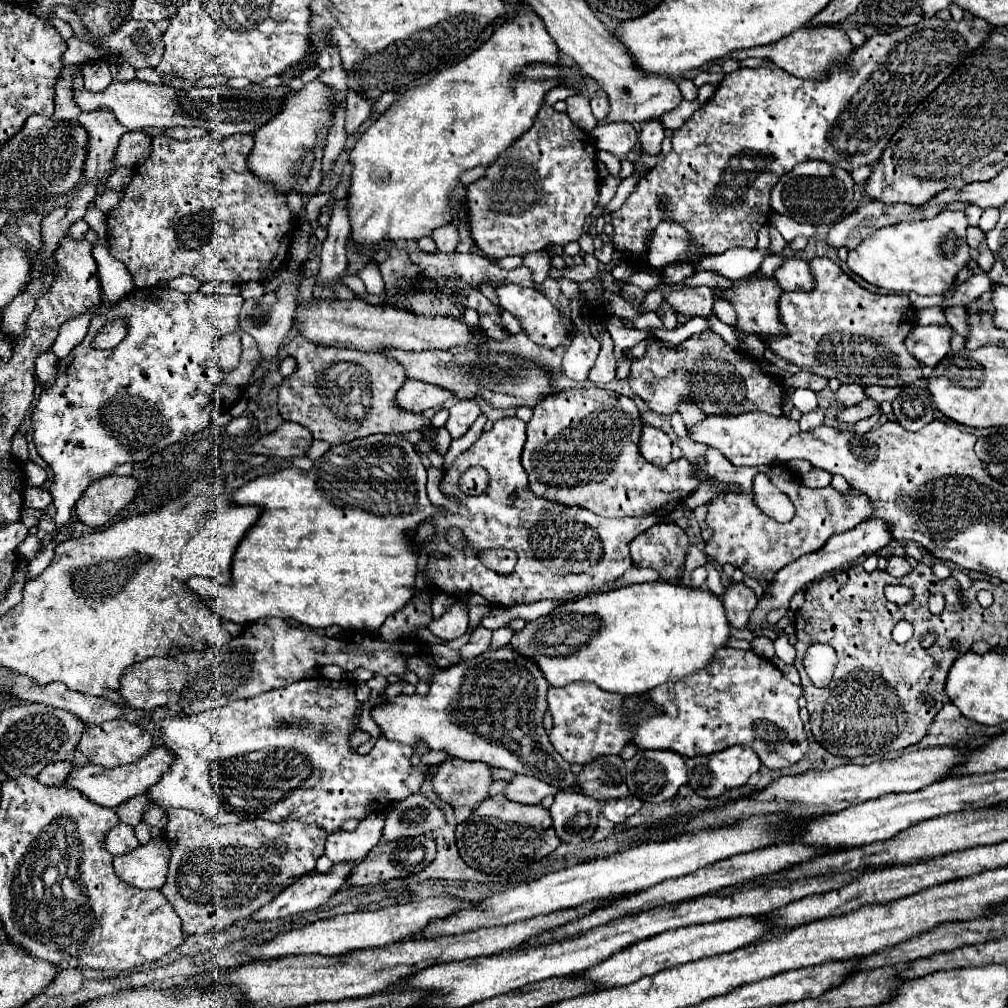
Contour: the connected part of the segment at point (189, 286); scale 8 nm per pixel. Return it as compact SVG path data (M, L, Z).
M178 276L178 278L170 280L168 286L174 288L174 290L180 290L184 294L190 294L190 292L196 292L200 288L200 282L196 278L192 278L192 276Z

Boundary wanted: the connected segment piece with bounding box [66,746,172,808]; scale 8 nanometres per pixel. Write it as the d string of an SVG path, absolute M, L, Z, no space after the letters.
M164 746L150 750L144 758L140 758L134 764L126 764L126 766L118 766L118 768L106 768L106 766L84 766L78 768L70 774L70 780L66 782L68 786L80 790L86 798L90 798L92 802L106 806L106 808L116 808L118 804L130 800L136 794L144 794L148 790L148 786L154 786L160 780L160 774L164 774L164 770L168 770L168 762L172 762L172 754L168 754L168 750L164 750Z

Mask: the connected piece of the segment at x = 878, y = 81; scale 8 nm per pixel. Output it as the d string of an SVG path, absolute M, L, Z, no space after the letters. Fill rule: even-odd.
M972 16L960 22L928 18L892 34L874 34L862 46L854 48L848 56L850 62L844 62L842 68L832 66L824 80L802 80L774 64L768 68L740 68L726 74L714 98L700 106L682 128L674 130L672 152L650 170L666 172L666 188L660 184L660 178L646 174L630 198L612 212L614 248L620 250L628 262L644 260L648 236L666 218L684 226L690 238L702 244L706 254L720 254L736 246L754 248L758 230L770 220L770 190L786 172L806 160L826 160L848 172L862 164L876 164L886 142L904 118L916 110L916 106L944 82L944 76L956 70L976 46L982 46L990 30L992 26L988 22ZM662 194L666 194L668 202L658 202Z

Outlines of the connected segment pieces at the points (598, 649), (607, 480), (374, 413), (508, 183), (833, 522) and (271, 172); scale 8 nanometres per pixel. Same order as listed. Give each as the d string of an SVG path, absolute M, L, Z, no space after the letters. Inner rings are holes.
M646 582L600 592L560 604L548 616L540 616L516 632L510 646L520 654L538 662L550 686L566 686L570 682L592 682L606 692L644 694L664 682L680 682L694 672L704 670L716 652L728 646L730 622L726 618L720 596L708 588L692 588L670 582Z
M566 388L556 394L550 394L548 398L540 400L540 406L534 406L534 416L526 424L526 444L522 452L522 464L528 472L530 488L534 494L556 500L560 504L576 504L582 508L592 510L598 516L606 518L620 518L620 516L668 516L682 500L686 500L698 486L700 478L694 474L694 466L682 457L672 461L666 468L658 468L644 460L644 456L638 450L640 442L640 430L644 422L640 418L640 412L632 398L618 396L612 390L606 388ZM562 440L574 440L582 442L588 440L582 448L574 448L576 452L570 452L570 448L562 450Z
M302 336L292 338L286 344L286 352L296 358L298 366L296 374L280 386L280 414L284 420L306 426L314 438L336 446L370 434L424 432L430 426L430 418L424 412L410 414L396 406L396 392L406 382L400 362L392 362L392 358L384 354L320 348Z
M542 106L534 120L534 126L520 136L520 140L488 166L486 176L468 186L468 210L470 210L470 228L476 246L490 258L504 256L524 256L528 252L546 250L552 244L568 244L578 240L584 232L584 224L598 204L600 196L600 178L596 170L596 148L590 142L590 136L572 124L568 114L552 110L552 106Z
M776 464L760 466L760 472L768 474L768 478L772 478L772 484L784 494L788 494L790 500L794 502L796 516L790 522L780 524L764 516L764 512L760 512L754 502L754 494L746 494L746 492L744 494L726 492L718 496L716 500L710 502L706 514L706 524L712 530L712 536L706 542L706 554L720 564L730 562L734 566L740 566L752 578L766 576L766 580L770 582L782 566L794 562L802 554L816 552L826 544L826 540L832 534L846 532L858 526L874 512L868 498L856 490L850 490L848 494L840 494L832 486L812 490L800 484L800 478L796 474Z
M312 80L304 84L300 90L290 90L284 96L284 110L266 122L254 134L254 148L248 158L248 166L252 172L262 178L274 182L278 190L288 192L296 188L300 194L316 194L322 182L322 152L326 146L326 134L334 124L334 90L320 80Z

